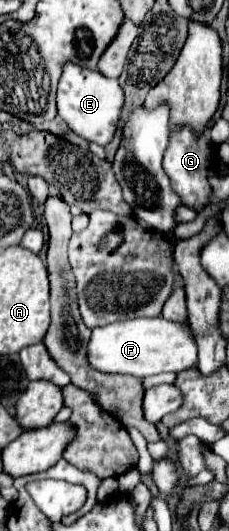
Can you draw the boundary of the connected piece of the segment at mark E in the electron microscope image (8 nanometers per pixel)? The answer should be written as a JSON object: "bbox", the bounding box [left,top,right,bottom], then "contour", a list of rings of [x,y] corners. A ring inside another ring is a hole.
{"bbox":[56,62,124,146],"contour":[[[66,62],[58,82],[56,104],[58,104],[58,116],[68,124],[72,132],[76,132],[78,136],[90,142],[106,146],[114,136],[120,108],[124,104],[124,94],[118,80],[106,78],[98,74],[98,70],[90,70],[74,62]]]}

